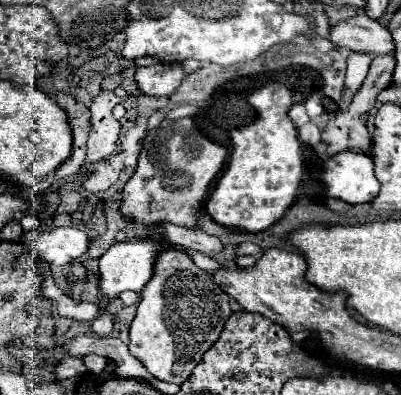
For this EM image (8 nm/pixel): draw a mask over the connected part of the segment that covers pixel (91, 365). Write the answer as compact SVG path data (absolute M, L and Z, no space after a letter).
M86 355L86 357L84 357L84 365L86 365L86 369L97 376L101 375L105 370L106 364L106 358L98 355Z

